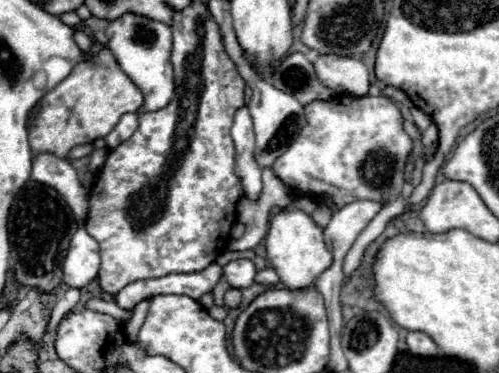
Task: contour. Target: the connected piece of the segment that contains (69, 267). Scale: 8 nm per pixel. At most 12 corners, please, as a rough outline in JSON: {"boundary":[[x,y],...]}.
{"boundary":[[83,226],[69,242],[63,282],[85,288],[99,272],[99,244]]}

